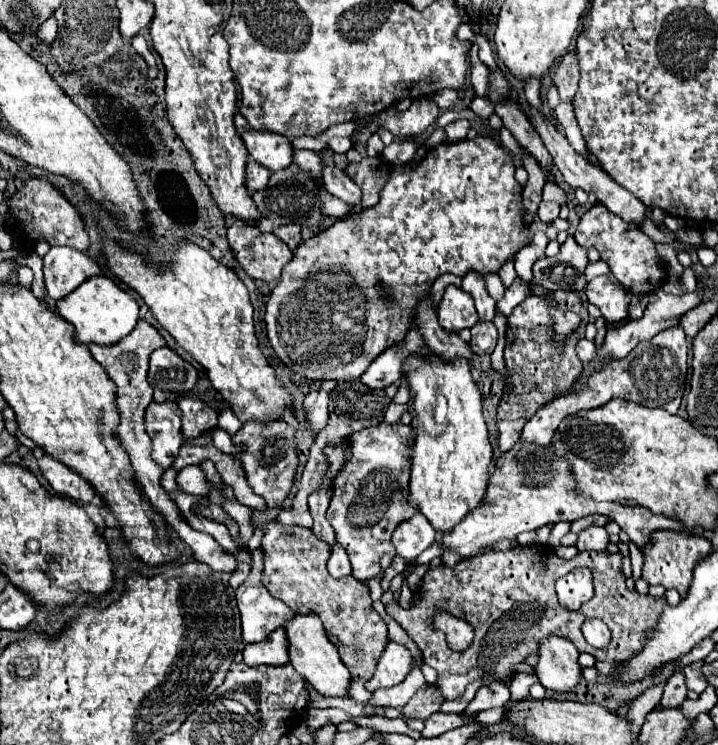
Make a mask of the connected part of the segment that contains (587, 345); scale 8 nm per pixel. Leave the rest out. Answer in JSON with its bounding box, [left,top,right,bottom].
[575,338,597,362]

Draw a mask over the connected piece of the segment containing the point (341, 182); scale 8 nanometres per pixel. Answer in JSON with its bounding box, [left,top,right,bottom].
[323,154,361,214]

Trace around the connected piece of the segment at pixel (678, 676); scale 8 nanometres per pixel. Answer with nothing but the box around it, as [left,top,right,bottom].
[659,672,687,708]

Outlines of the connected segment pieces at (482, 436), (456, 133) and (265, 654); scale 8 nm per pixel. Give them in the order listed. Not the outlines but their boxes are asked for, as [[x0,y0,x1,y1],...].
[[403,352,491,532],[445,119,470,142],[243,628,289,666]]

